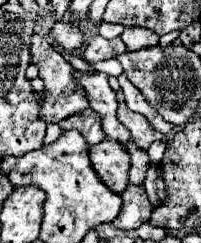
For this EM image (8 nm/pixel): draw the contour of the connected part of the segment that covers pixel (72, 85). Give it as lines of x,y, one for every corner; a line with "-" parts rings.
35,34
31,38
31,58
37,64
39,78
45,82
45,88
47,88
45,100
43,100
41,112
39,112
39,116
43,116
43,122
47,122
47,124
49,122
61,122
67,116
73,116
73,114
77,114
89,106
89,100
87,100
83,88
73,78
73,66
57,50
53,50
53,46
39,34

